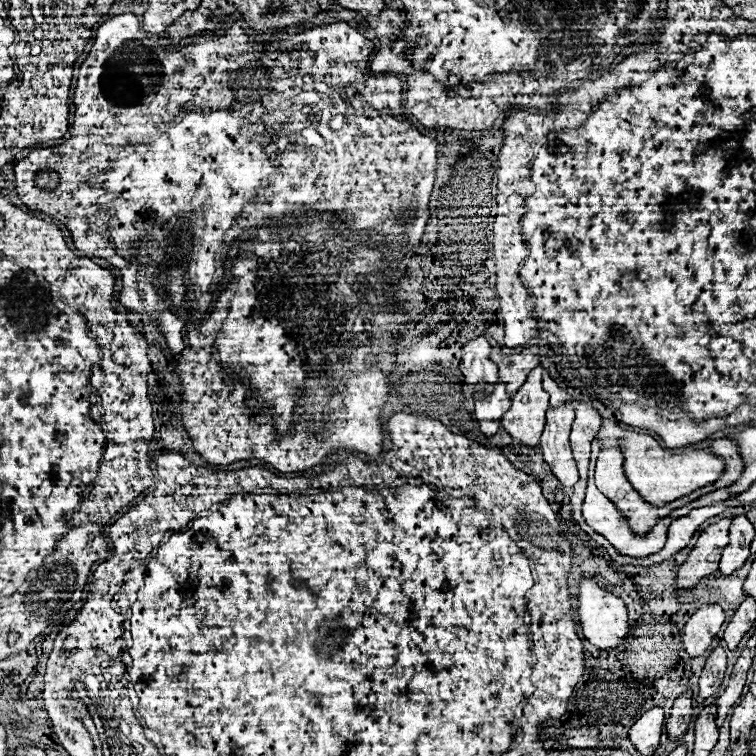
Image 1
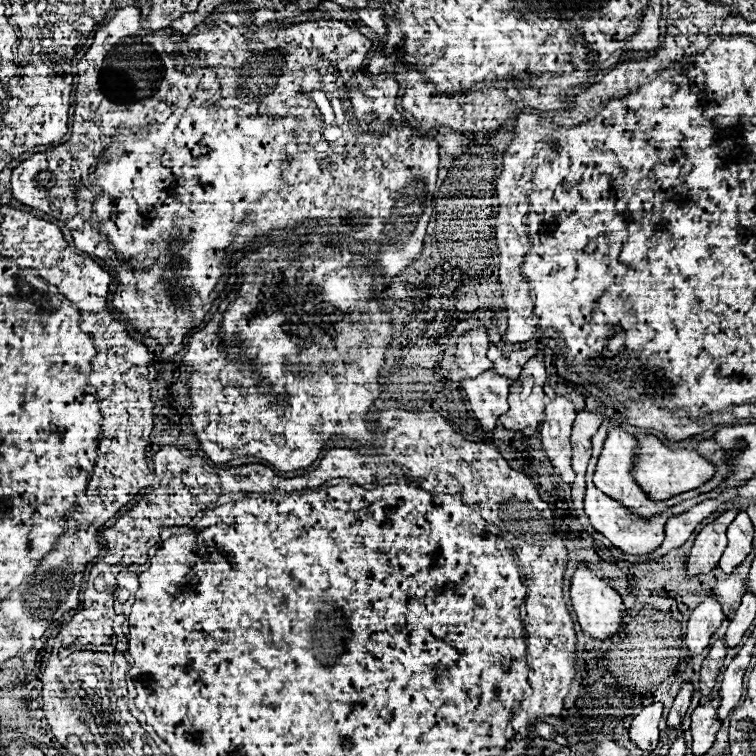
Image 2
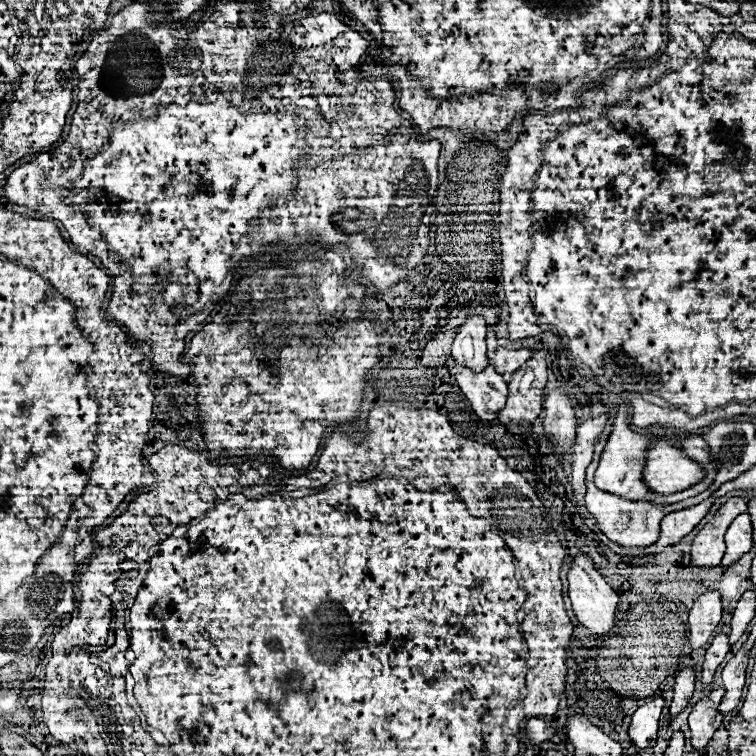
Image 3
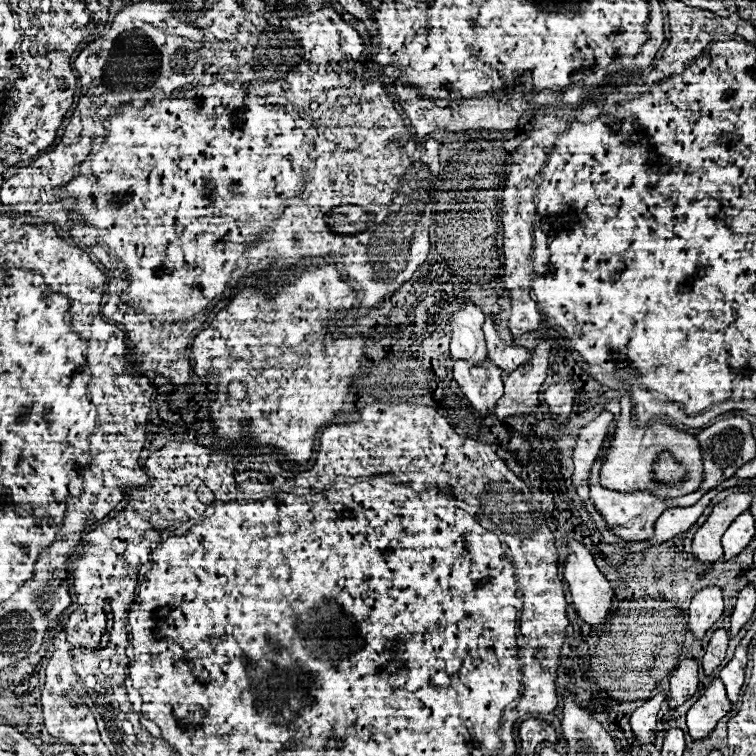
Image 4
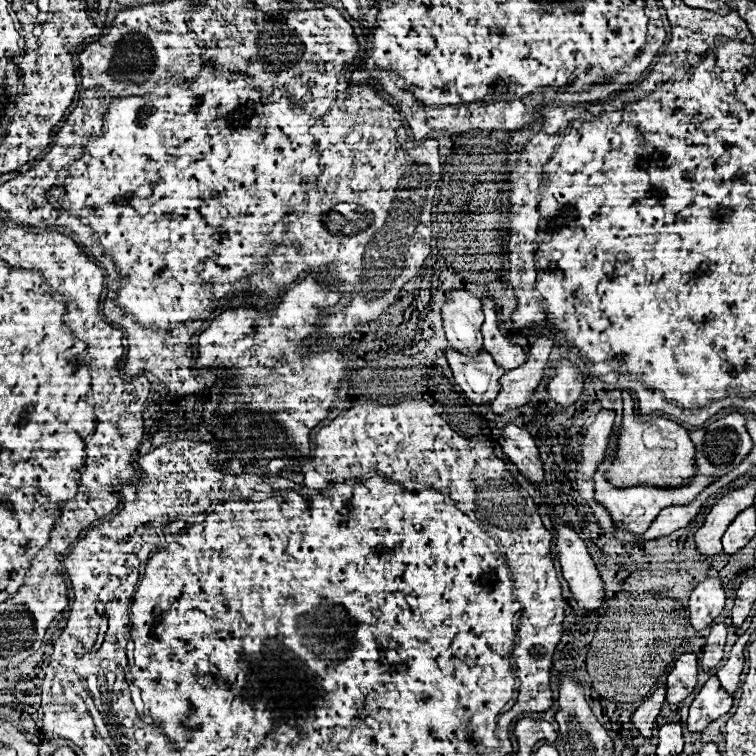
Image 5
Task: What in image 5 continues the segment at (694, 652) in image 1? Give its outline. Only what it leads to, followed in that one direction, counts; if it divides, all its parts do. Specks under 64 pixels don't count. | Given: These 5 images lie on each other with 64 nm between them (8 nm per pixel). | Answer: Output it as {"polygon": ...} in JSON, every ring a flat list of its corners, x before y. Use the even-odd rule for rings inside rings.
{"polygon":[[704,578,690,594,690,622,696,630,704,630,724,608,724,588,718,578]]}

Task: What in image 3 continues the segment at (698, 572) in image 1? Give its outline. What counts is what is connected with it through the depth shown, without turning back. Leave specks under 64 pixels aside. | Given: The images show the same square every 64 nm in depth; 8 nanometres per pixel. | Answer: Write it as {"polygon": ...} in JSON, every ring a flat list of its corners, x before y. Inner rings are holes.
{"polygon":[[732,496,728,498,714,518,696,534,692,542,692,564,694,566,718,566,722,556,724,556,724,534,726,528,732,524,732,520,740,514,746,512,748,500]]}

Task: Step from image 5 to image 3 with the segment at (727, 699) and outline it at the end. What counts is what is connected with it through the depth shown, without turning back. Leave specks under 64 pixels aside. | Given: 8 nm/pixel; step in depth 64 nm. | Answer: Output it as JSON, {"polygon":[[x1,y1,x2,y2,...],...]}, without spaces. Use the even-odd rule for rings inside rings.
{"polygon":[[724,686,714,688,706,698,702,698,700,702,694,704,688,722,690,722,690,732,692,732,692,746,694,748,704,748,712,734,718,730,718,726,722,724,722,712,718,710,720,700,724,698,726,690]]}

